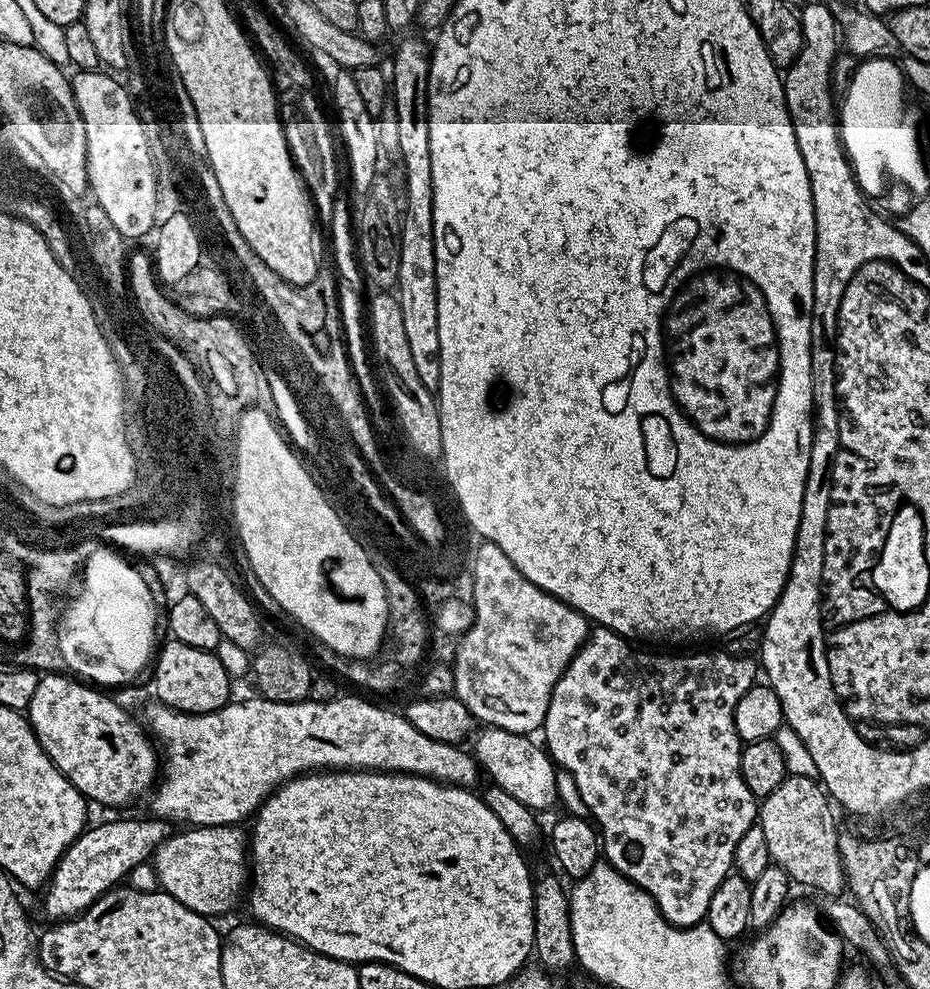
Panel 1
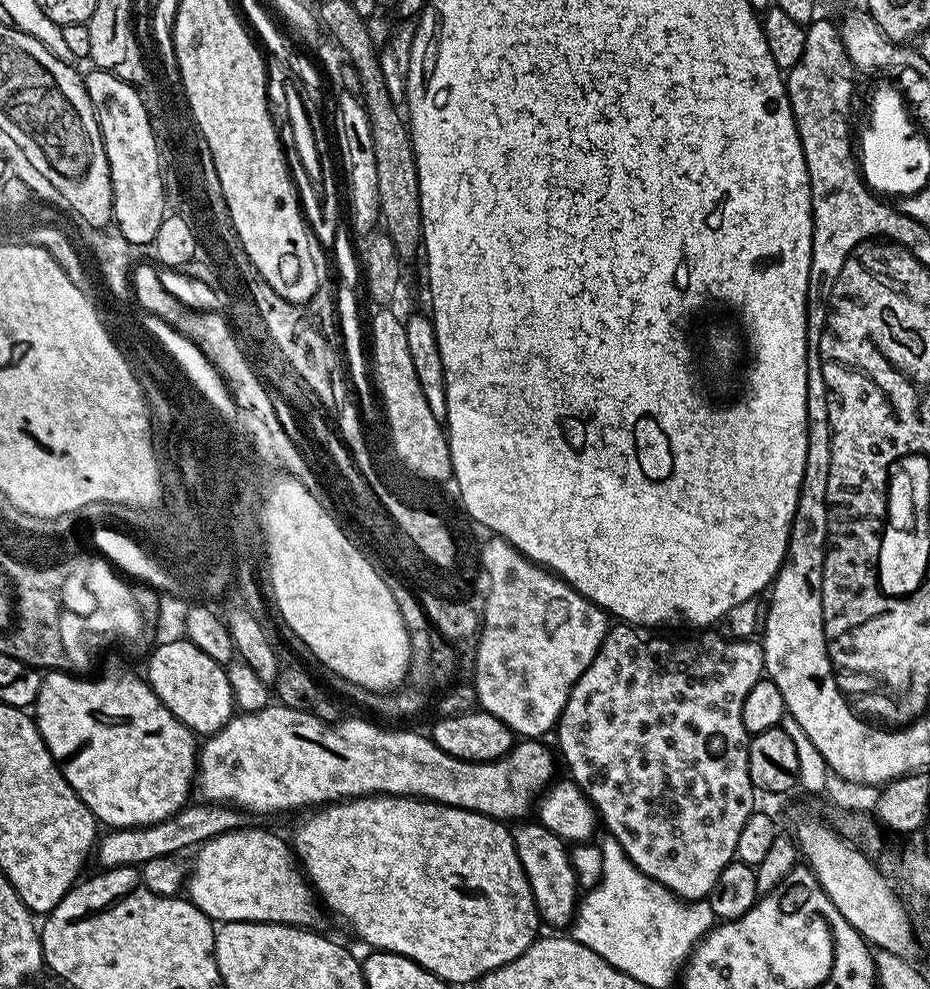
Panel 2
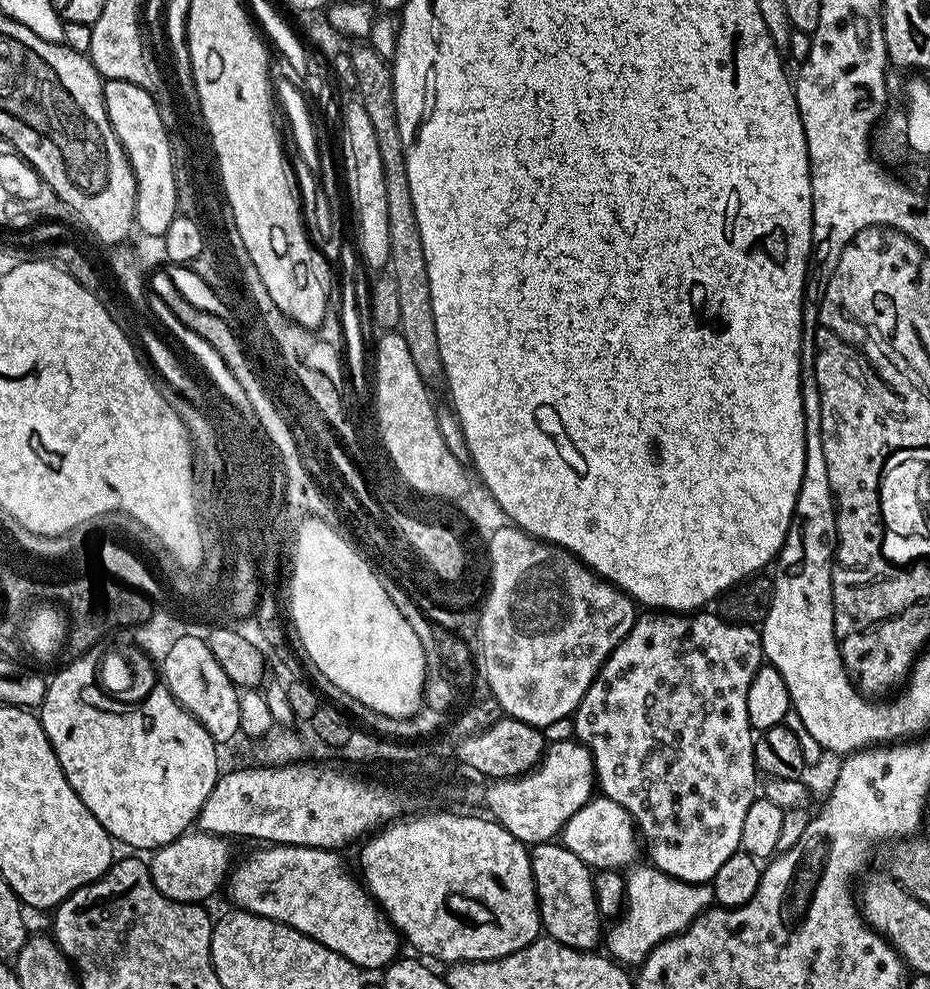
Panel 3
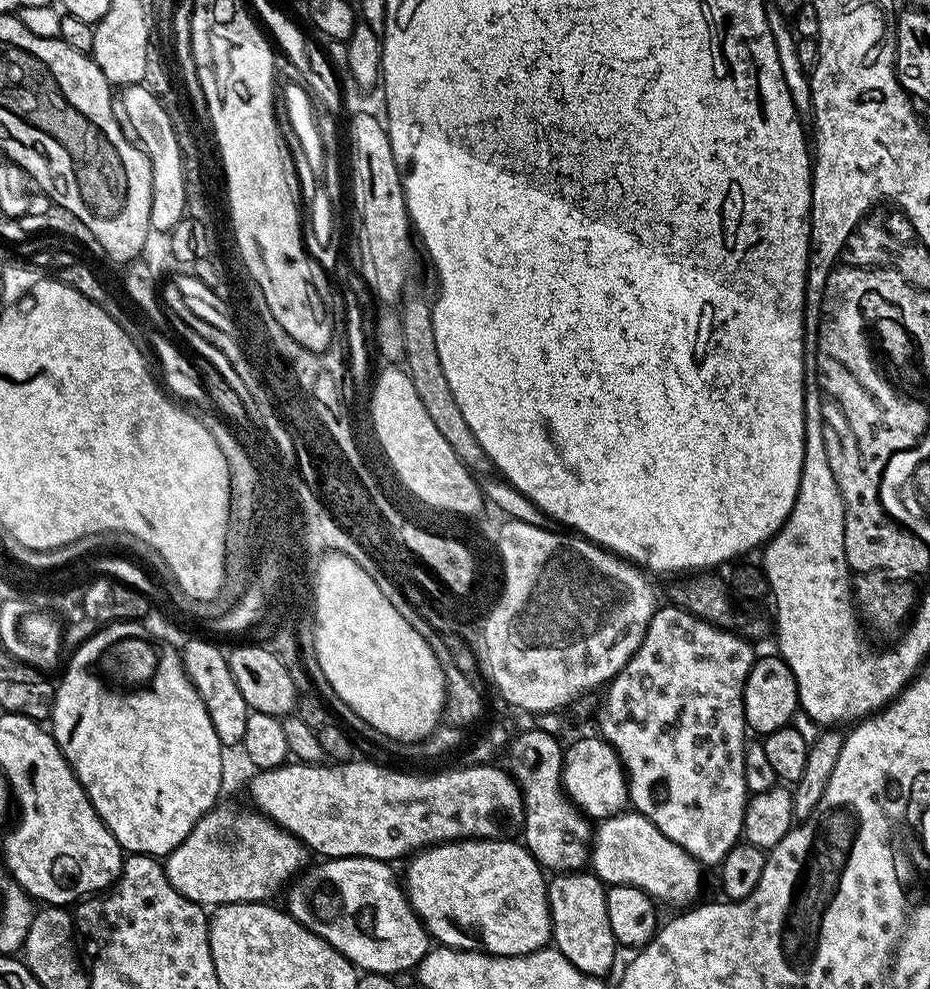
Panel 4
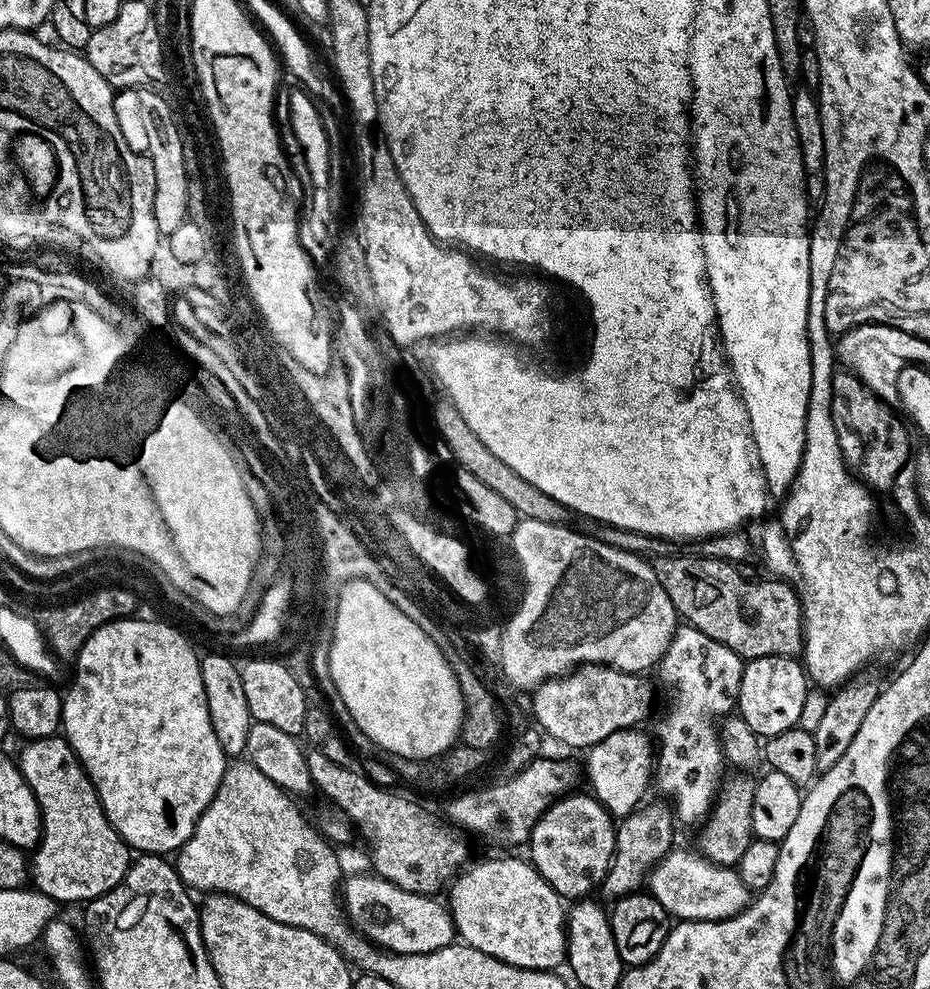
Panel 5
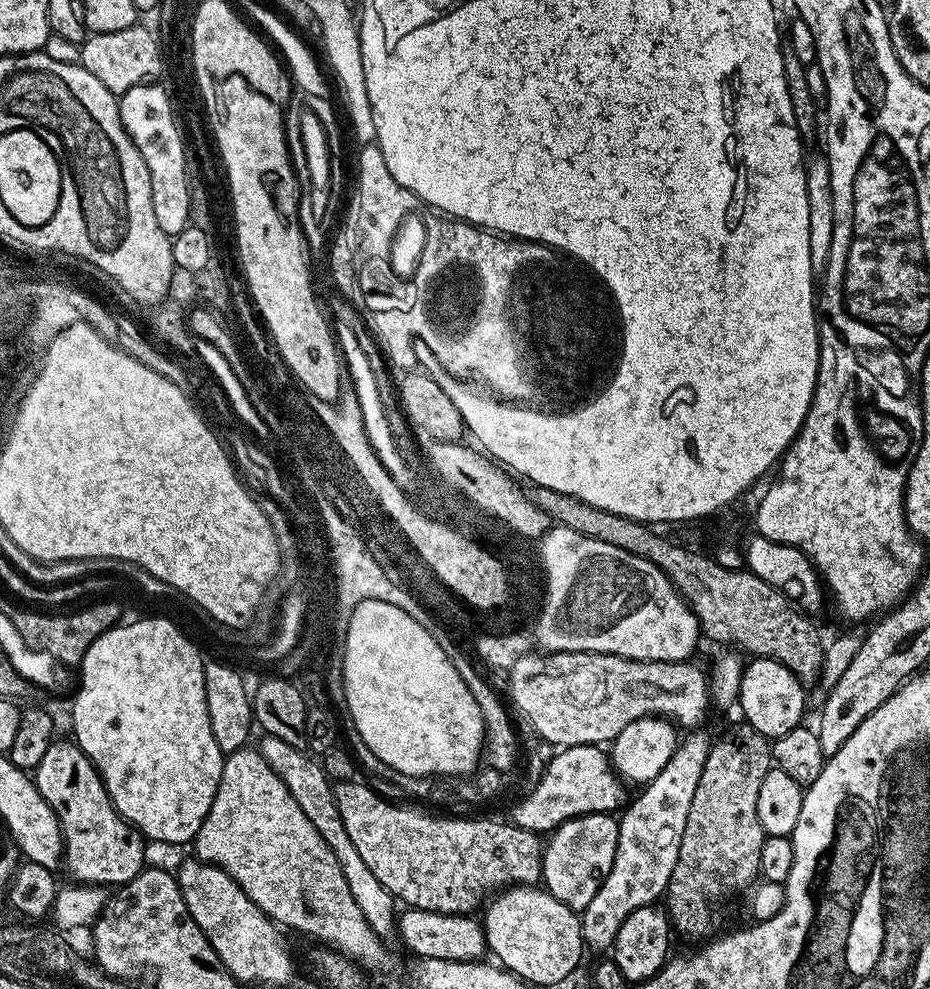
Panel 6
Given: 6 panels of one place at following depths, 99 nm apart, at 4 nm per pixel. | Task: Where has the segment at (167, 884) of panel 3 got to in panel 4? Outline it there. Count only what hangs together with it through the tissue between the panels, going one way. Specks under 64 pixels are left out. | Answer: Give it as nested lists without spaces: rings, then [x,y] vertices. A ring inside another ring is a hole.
[[[223,806],[213,808],[197,822],[190,834],[186,834],[183,842],[168,853],[163,861],[164,873],[178,894],[201,906],[268,902],[271,901],[272,892],[278,891],[280,887],[281,891],[309,863],[308,849],[295,836],[290,835],[285,828],[278,827],[267,816],[261,816],[255,810],[247,811],[239,812],[236,808]]]

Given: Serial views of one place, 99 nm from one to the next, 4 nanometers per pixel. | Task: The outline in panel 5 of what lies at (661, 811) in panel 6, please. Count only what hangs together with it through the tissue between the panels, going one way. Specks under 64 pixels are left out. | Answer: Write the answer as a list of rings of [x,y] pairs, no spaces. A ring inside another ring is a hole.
[[[667,803],[637,807],[619,821],[616,830],[616,853],[602,885],[602,892],[611,898],[629,896],[647,881],[653,864],[667,852],[673,851],[672,824],[674,813]]]

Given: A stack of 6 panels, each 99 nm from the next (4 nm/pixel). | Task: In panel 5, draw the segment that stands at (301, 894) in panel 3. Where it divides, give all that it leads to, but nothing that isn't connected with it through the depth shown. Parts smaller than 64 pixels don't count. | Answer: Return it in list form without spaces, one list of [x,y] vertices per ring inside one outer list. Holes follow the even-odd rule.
[[[375,874],[352,876],[342,884],[342,907],[349,924],[371,944],[398,954],[426,954],[453,943],[452,915],[439,899],[423,896]]]

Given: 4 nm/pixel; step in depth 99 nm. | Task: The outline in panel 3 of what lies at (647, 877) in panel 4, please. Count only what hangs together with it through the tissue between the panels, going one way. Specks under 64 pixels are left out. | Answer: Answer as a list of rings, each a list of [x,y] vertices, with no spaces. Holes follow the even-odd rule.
[[[602,794],[593,795],[586,806],[582,806],[582,810],[578,810],[568,819],[564,824],[562,843],[574,854],[578,854],[578,858],[582,858],[582,862],[593,870],[627,869],[637,863],[636,855],[639,852],[641,855],[642,852],[636,821],[632,815],[622,806],[618,806],[618,802]]]

